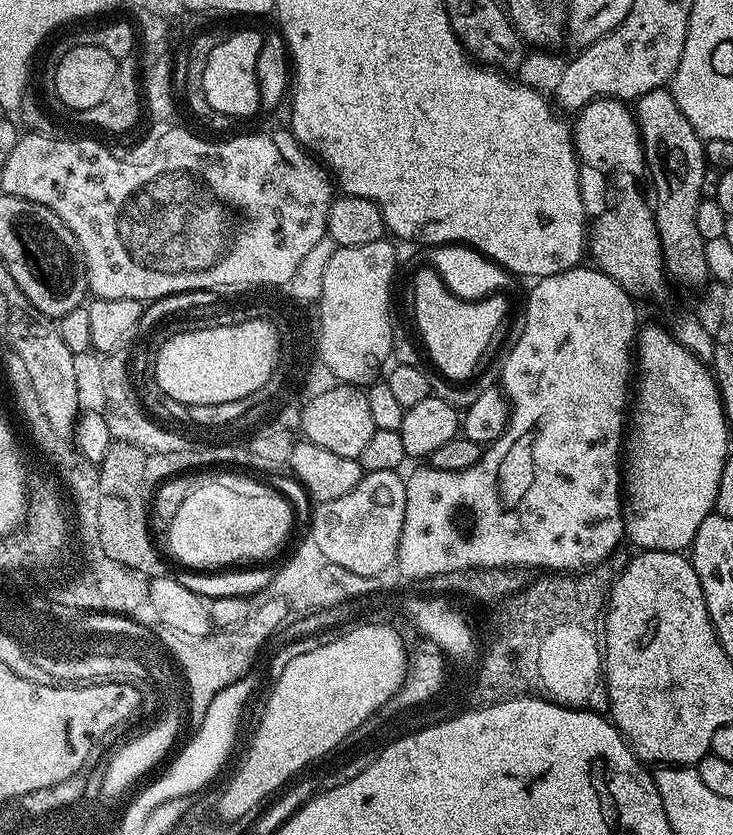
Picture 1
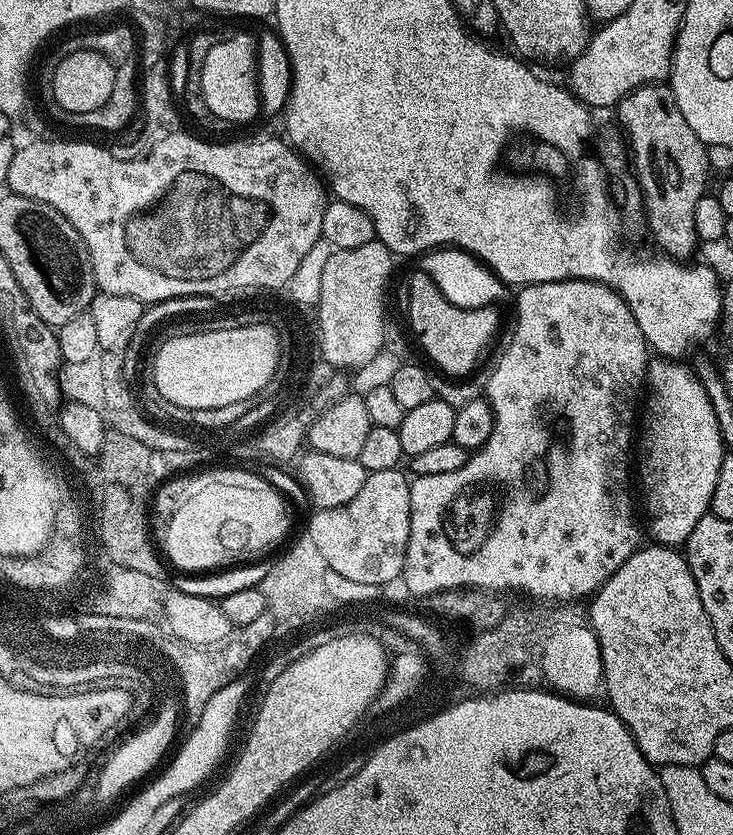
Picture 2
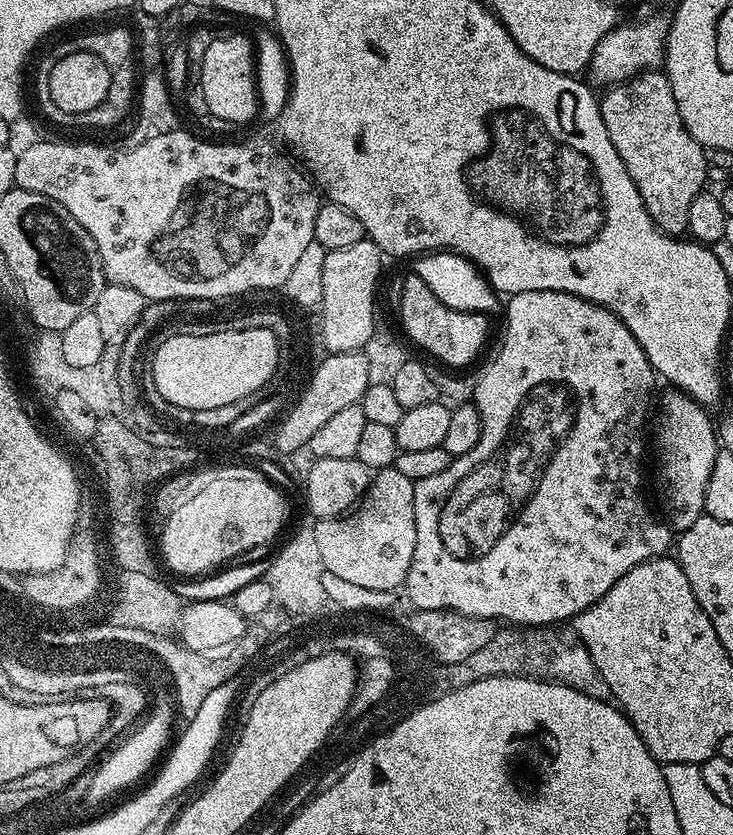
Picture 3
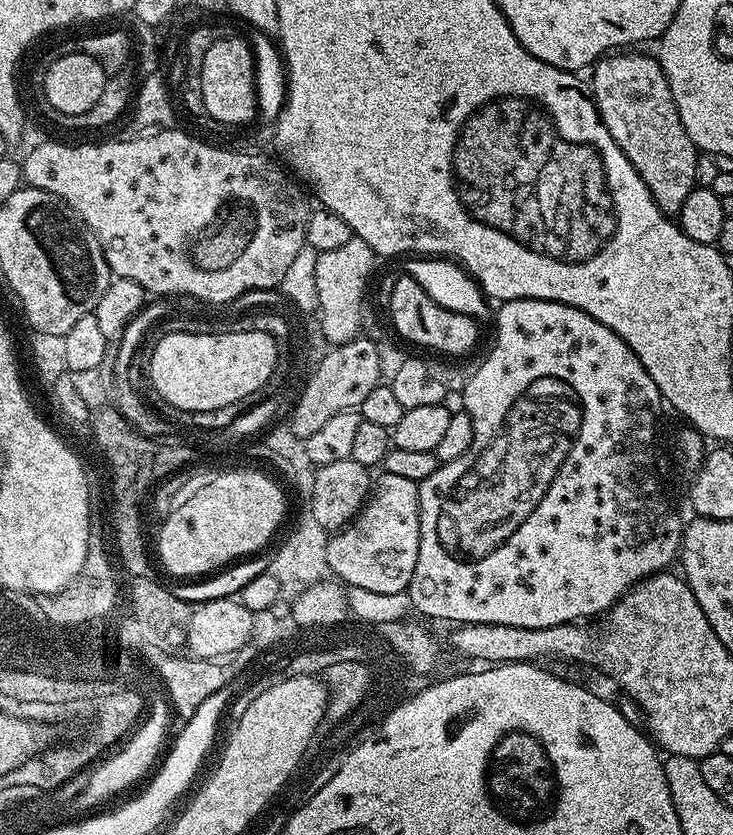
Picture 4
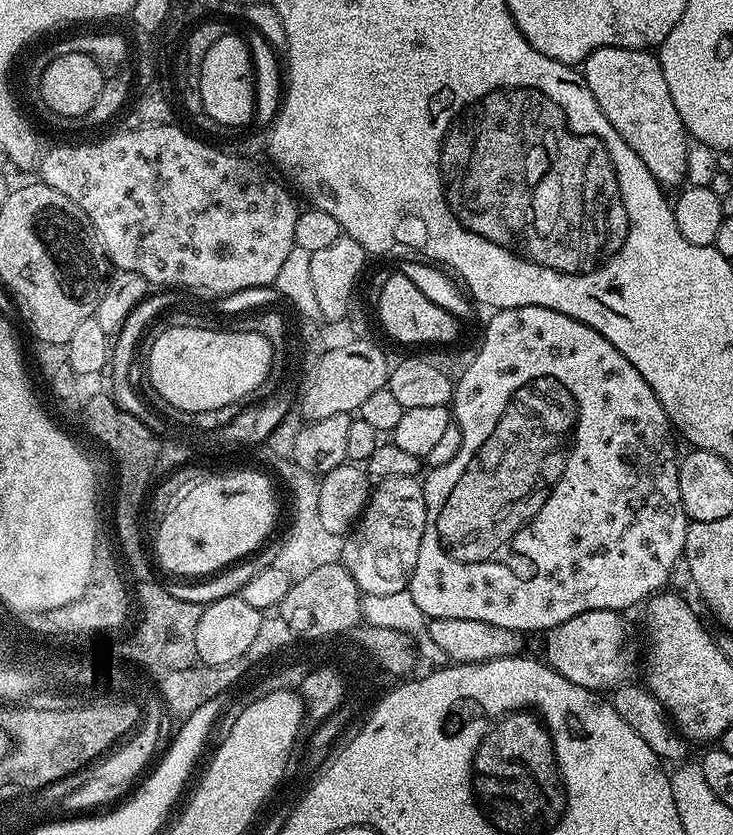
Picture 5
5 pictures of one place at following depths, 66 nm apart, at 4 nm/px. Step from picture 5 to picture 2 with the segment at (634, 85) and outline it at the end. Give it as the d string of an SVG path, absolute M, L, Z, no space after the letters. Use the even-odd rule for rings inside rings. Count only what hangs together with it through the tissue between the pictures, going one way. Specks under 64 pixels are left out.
M667 83L644 84L634 89L626 98L622 98L614 109L614 115L620 119L619 131L626 141L630 153L630 168L637 184L640 185L643 215L648 215L648 228L652 231L652 240L663 255L673 260L688 262L697 255L698 241L694 230L694 205L698 198L706 195L704 188L708 184L710 169L707 162L706 145L690 130L686 118L682 118L682 110L678 110L678 102L674 98L671 87Z

